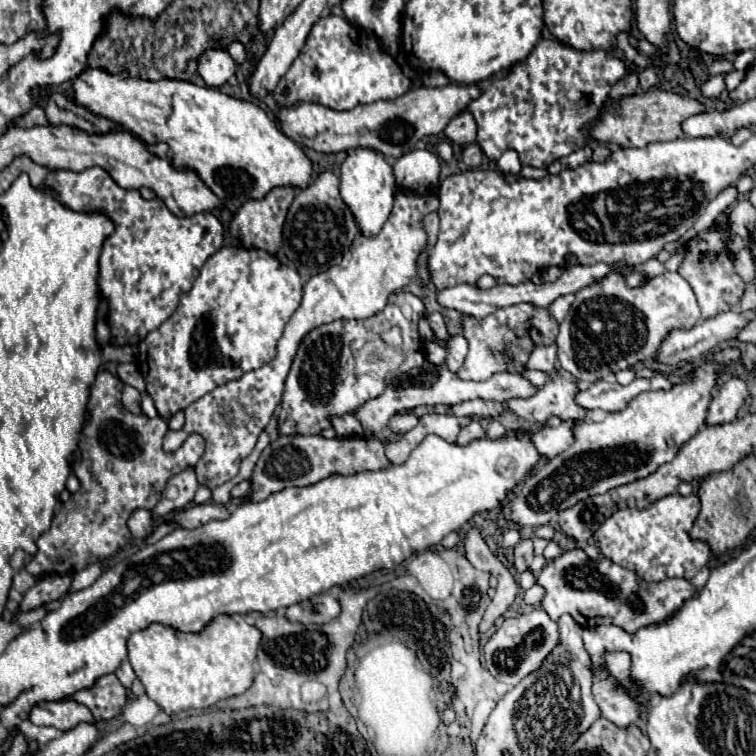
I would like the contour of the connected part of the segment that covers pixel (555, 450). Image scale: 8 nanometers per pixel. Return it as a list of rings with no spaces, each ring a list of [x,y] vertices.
[[[561,423],[559,427],[551,429],[541,429],[539,433],[533,435],[533,445],[539,453],[541,459],[553,459],[559,453],[563,453],[571,445],[571,435],[573,435],[573,423]]]

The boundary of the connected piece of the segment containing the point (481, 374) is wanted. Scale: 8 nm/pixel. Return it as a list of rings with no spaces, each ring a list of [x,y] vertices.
[[[527,303],[499,309],[499,311],[495,311],[495,315],[489,315],[487,319],[481,319],[481,321],[475,317],[465,317],[463,335],[469,341],[469,353],[465,357],[463,367],[457,371],[457,375],[461,379],[485,381],[493,373],[499,373],[499,371],[523,373],[529,353],[537,345],[551,343],[557,335],[557,329],[559,329],[559,325],[549,317],[547,309],[531,307]]]

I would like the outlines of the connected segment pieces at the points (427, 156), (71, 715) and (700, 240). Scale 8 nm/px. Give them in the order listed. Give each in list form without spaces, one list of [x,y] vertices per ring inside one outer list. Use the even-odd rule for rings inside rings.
[[[409,151],[401,155],[393,163],[395,181],[399,187],[415,191],[415,193],[429,193],[439,185],[439,163],[437,155],[431,151]]]
[[[63,699],[35,705],[29,715],[29,721],[35,725],[51,725],[61,731],[69,731],[79,723],[91,723],[89,717],[91,713],[85,705],[75,703],[73,699]]]
[[[713,227],[693,237],[685,247],[685,259],[679,267],[679,273],[681,277],[687,279],[687,283],[695,291],[703,319],[711,319],[719,313],[729,311],[739,303],[743,295],[745,283],[733,269],[733,257],[727,251],[727,239],[729,239],[729,233],[723,227]],[[697,253],[701,253],[701,259],[697,259]]]

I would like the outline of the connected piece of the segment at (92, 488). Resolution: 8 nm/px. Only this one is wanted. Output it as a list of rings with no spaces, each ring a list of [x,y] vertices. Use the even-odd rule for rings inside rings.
[[[99,371],[91,385],[87,403],[91,421],[83,427],[79,439],[81,453],[77,463],[73,463],[73,473],[81,481],[81,491],[71,495],[53,517],[49,531],[37,539],[39,551],[25,565],[35,577],[53,571],[65,573],[65,559],[71,571],[81,571],[99,559],[111,557],[133,539],[133,535],[125,535],[125,521],[129,515],[135,509],[155,507],[165,483],[187,467],[195,467],[205,451],[205,439],[199,433],[191,433],[181,449],[165,453],[161,441],[169,429],[167,421],[125,411],[121,405],[121,387],[121,379],[109,371]]]

